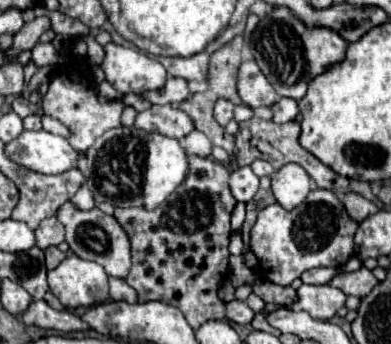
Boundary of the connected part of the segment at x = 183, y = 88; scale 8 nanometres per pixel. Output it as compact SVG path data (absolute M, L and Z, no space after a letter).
M168 78L168 82L164 84L164 88L156 90L156 92L146 92L144 98L150 100L152 104L180 104L182 100L188 100L192 96L188 82L182 78Z

